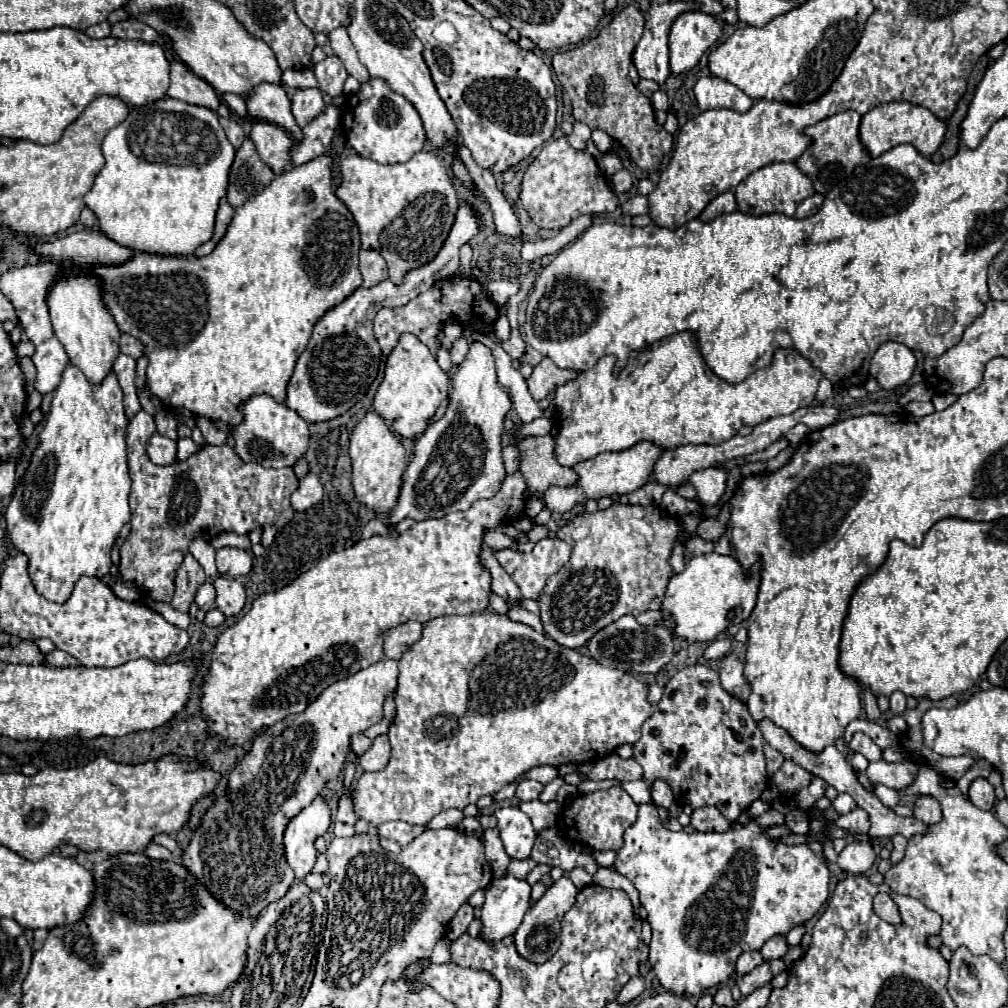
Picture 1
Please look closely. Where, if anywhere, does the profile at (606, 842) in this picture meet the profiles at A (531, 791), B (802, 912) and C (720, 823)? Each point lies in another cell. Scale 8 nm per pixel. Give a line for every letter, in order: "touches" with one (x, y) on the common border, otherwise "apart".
A: apart
B: touches (628, 827)
C: apart

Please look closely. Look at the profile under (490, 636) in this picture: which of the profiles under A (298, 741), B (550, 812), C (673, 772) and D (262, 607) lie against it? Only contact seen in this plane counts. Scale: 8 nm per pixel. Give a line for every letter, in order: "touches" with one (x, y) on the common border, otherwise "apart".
A: touches (397, 677)
B: apart
C: touches (643, 724)
D: touches (454, 614)

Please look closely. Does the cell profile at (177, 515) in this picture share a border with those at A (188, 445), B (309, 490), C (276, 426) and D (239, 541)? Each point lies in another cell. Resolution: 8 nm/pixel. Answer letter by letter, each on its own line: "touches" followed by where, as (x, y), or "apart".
A: touches (189, 456)
B: touches (291, 496)
C: touches (259, 463)
D: touches (229, 532)

